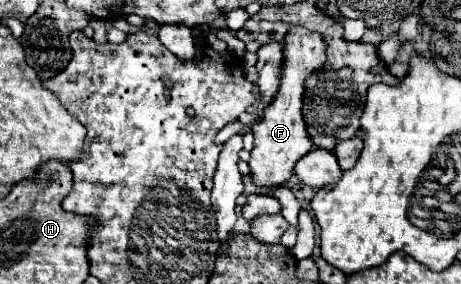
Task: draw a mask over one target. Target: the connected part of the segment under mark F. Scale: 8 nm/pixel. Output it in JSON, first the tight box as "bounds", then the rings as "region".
{"bounds":[249,27,325,189],"region":[[[291,27],[285,37],[283,55],[285,55],[285,63],[283,63],[283,77],[281,77],[279,93],[275,95],[273,103],[265,109],[263,119],[257,125],[253,125],[255,147],[251,151],[251,159],[249,159],[251,181],[257,187],[269,187],[269,189],[285,185],[293,175],[295,163],[313,149],[313,143],[307,135],[305,121],[301,115],[303,89],[305,89],[303,83],[313,71],[323,67],[325,41],[319,35],[305,31],[305,27]]]}

